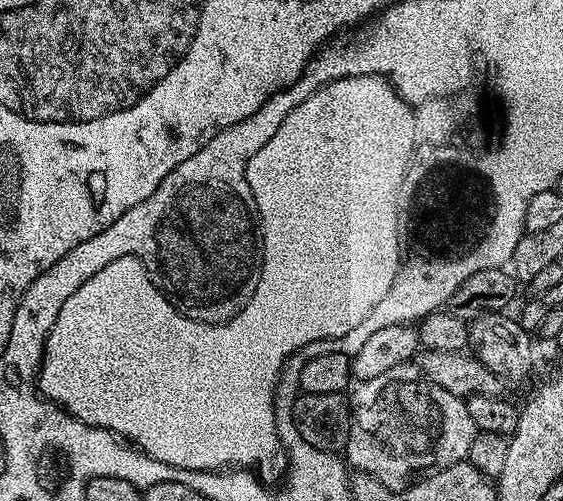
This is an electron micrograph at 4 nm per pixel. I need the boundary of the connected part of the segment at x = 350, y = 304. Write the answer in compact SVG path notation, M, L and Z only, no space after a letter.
M358 72L353 74L345 73L342 76L332 77L324 86L320 86L316 88L314 92L311 92L308 98L302 99L300 101L300 106L291 106L290 111L286 113L286 116L281 117L275 122L269 138L265 139L259 148L255 149L255 152L252 153L252 158L249 159L248 166L246 167L248 190L252 190L252 224L255 228L255 237L258 240L258 253L256 255L260 258L262 269L260 270L260 282L256 282L256 290L252 294L250 301L242 307L240 314L236 314L231 320L225 320L222 324L205 324L202 320L188 318L167 300L165 292L162 292L155 284L153 284L153 282L151 282L150 275L146 273L146 267L142 264L140 258L136 258L135 256L116 258L112 262L108 262L108 266L104 266L104 270L99 270L98 273L92 274L92 278L88 278L88 282L84 282L84 286L80 286L80 290L76 290L76 294L72 294L72 298L68 298L68 302L64 302L64 306L60 306L60 314L56 314L56 322L48 334L46 345L42 351L42 364L38 367L39 393L45 396L47 400L51 400L53 404L57 404L59 408L70 413L71 416L74 416L80 422L91 424L97 428L106 428L109 432L115 432L117 436L120 436L123 440L133 444L134 447L140 449L144 454L156 458L156 462L164 462L168 466L176 466L180 470L192 470L193 472L253 470L263 481L281 481L286 471L286 453L282 447L280 438L278 437L278 422L280 416L279 413L274 413L274 391L278 388L278 379L282 376L282 367L285 366L286 359L288 359L293 352L298 352L301 348L308 347L309 344L311 347L318 345L321 340L335 340L344 334L348 334L348 330L353 330L355 326L360 326L362 323L362 316L368 312L368 308L370 308L374 302L378 302L378 298L380 298L380 296L384 294L384 290L388 288L388 282L392 284L392 288L395 288L396 280L400 278L400 274L406 274L408 262L410 262L412 258L438 258L438 260L446 258L446 260L456 260L456 258L460 258L460 256L472 254L472 250L474 250L476 246L480 246L480 242L474 238L474 234L472 234L468 228L466 228L466 230L460 230L458 224L456 224L454 228L450 228L450 230L444 230L444 232L440 232L440 228L430 228L430 230L424 230L424 232L416 232L416 230L410 230L410 228L398 224L396 206L372 206L372 202L370 202L370 192L372 192L372 190L370 190L370 164L372 164L372 168L376 168L376 162L378 162L378 164L382 162L382 168L384 168L384 162L391 162L388 158L388 140L398 140L398 132L390 132L390 124L378 124L378 120L358 120Z

